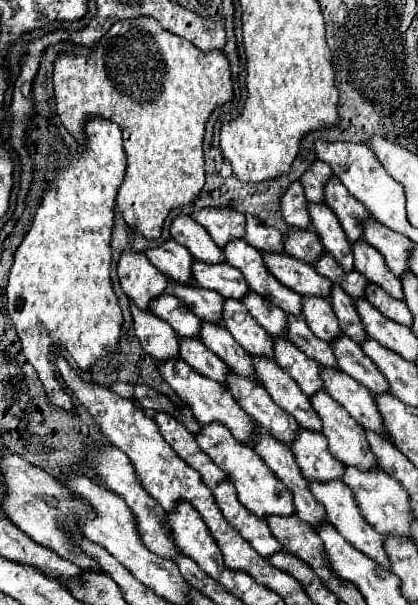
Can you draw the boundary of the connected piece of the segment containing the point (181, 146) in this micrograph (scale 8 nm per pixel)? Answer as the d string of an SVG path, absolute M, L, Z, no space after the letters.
M136 17L114 23L88 55L58 55L54 61L52 81L58 117L70 135L80 139L88 117L104 117L120 125L124 133L126 173L116 205L130 227L148 239L156 239L170 209L194 201L204 185L204 127L214 107L232 99L228 59L222 51L200 51L190 41L162 29L152 17Z

